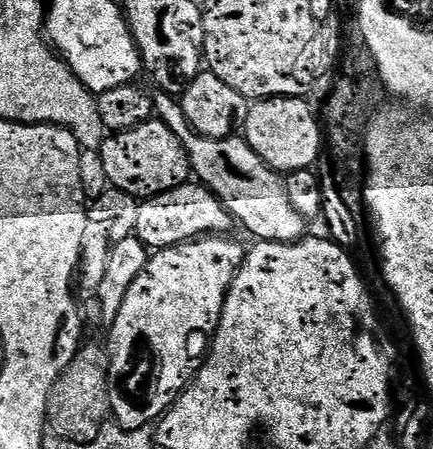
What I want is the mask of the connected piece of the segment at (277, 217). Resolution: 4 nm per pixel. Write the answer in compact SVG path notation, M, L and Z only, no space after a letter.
M153 94L154 113L186 148L193 176L217 197L239 226L243 225L258 241L297 241L303 236L303 217L289 202L283 178L266 165L241 136L204 137L186 120L181 104L171 94Z

